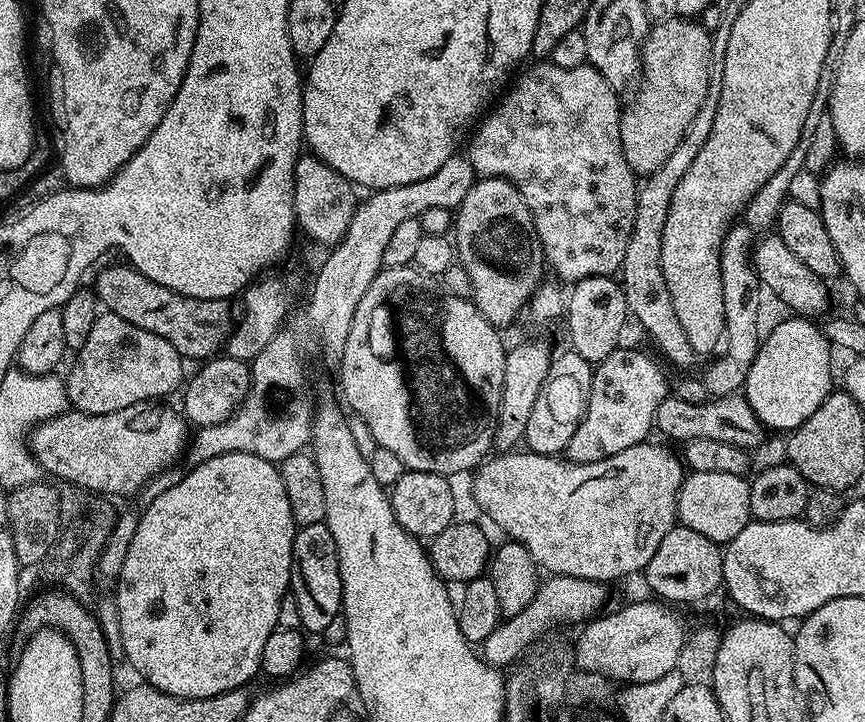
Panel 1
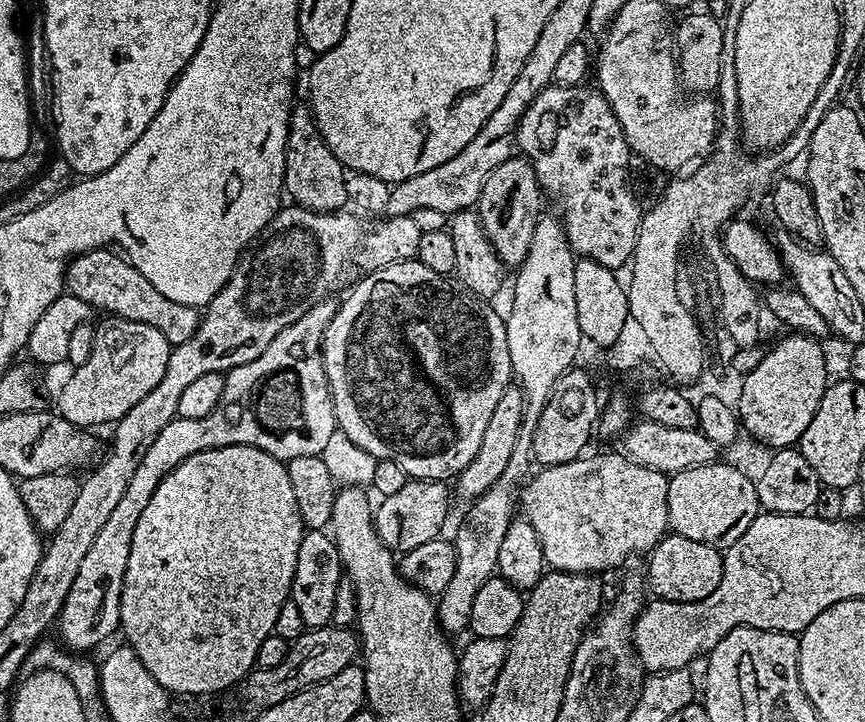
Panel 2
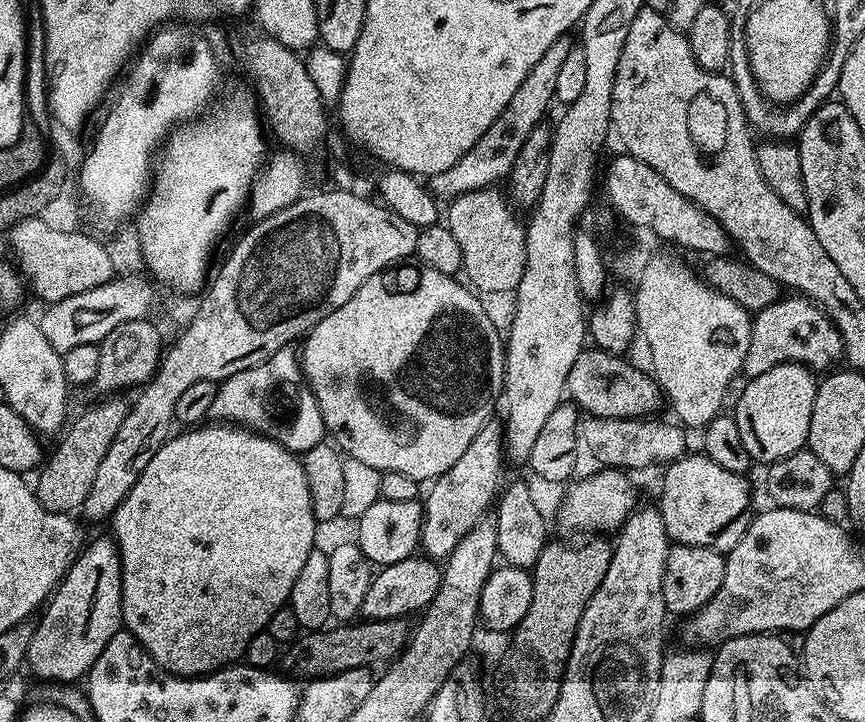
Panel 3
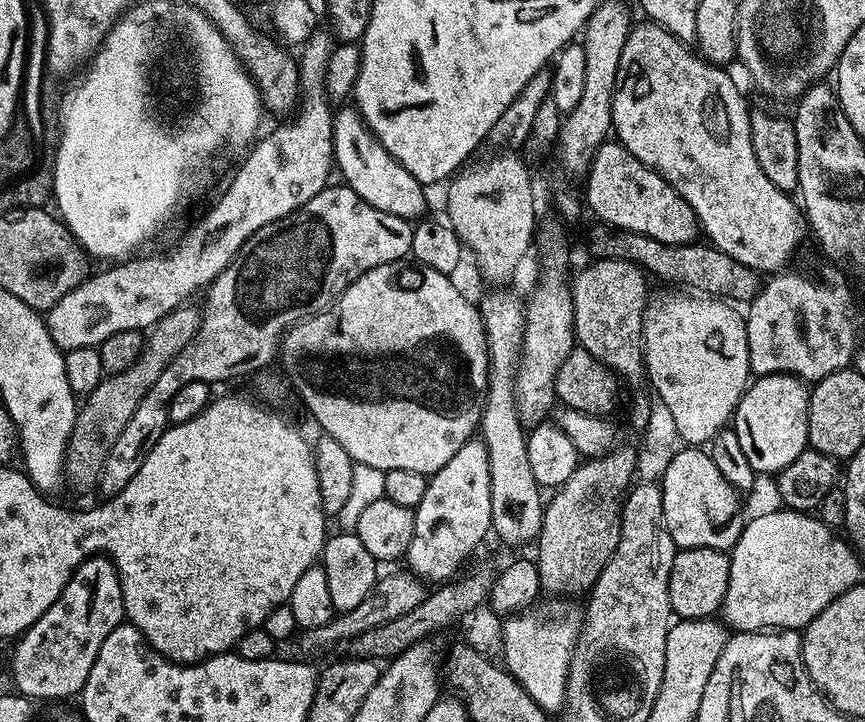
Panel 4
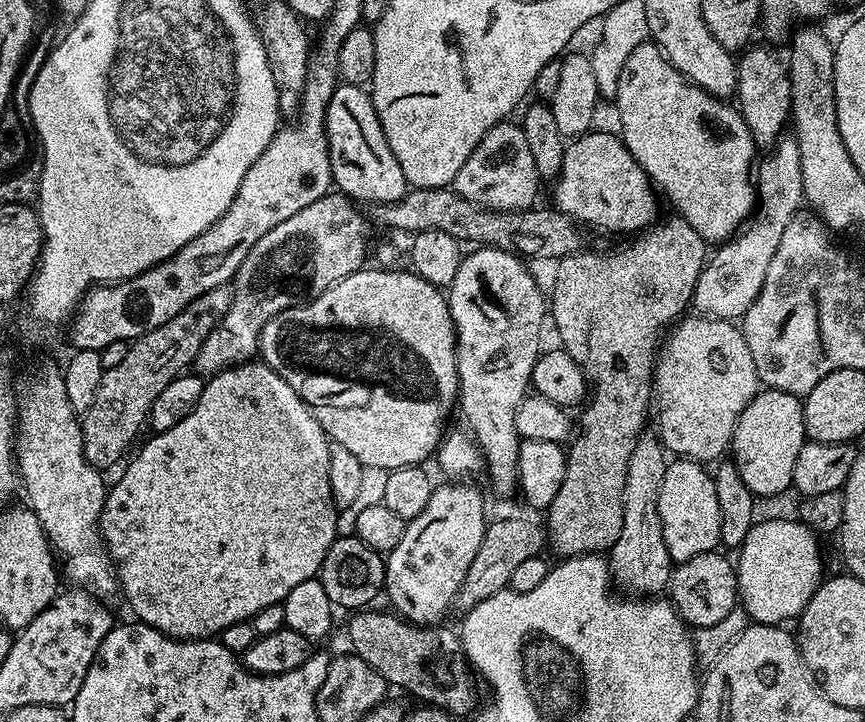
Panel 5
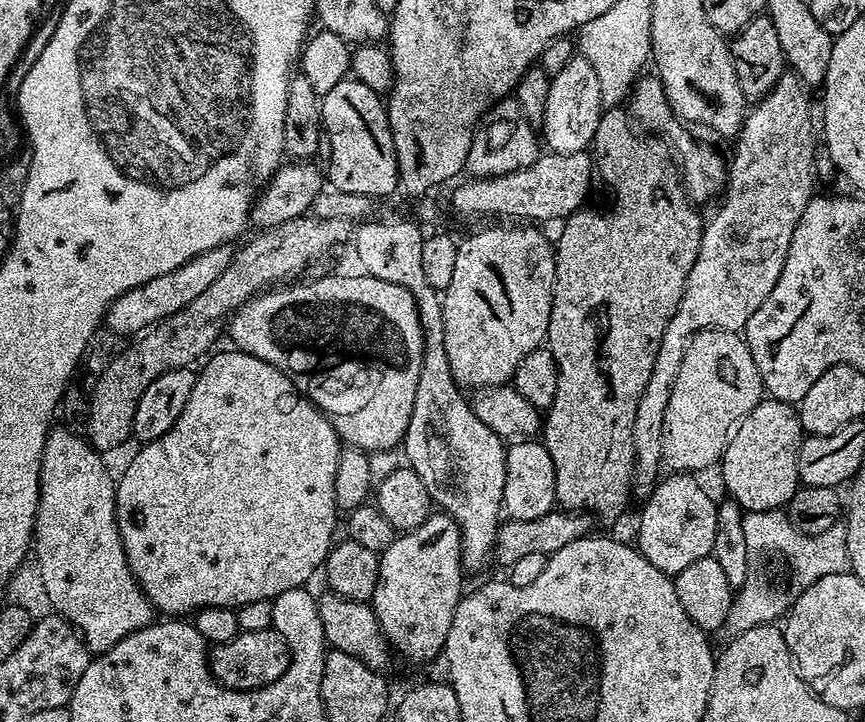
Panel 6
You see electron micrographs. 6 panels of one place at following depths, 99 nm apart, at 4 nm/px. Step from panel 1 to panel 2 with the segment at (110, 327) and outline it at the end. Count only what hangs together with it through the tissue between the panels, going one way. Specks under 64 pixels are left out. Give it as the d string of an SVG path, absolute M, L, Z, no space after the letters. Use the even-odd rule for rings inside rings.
M113 316L104 319L106 319L104 322L95 325L94 345L90 350L90 357L72 370L73 373L58 394L58 406L56 406L57 413L68 422L89 430L95 429L94 426L116 423L142 398L146 398L166 374L166 365L172 349L169 341L158 330L155 330L154 326Z

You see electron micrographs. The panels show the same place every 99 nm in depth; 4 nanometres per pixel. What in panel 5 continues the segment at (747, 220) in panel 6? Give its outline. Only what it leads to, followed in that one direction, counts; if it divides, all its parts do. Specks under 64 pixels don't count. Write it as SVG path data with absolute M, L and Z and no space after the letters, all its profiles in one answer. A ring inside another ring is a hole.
M781 138L772 145L768 156L764 161L759 161L754 172L756 185L756 198L758 207L754 215L741 227L740 231L731 240L725 240L719 245L720 248L707 257L706 263L696 283L696 289L692 295L691 307L697 313L713 317L717 320L739 321L746 314L746 310L758 298L762 290L762 282L766 282L766 270L774 259L774 250L778 250L778 238L786 230L790 218L794 218L796 212L801 211L804 199L804 183L802 182L802 162L798 142L794 138ZM641 434L636 438L634 454L628 459L626 470L626 486L622 494L624 517L622 518L622 534L618 534L618 542L610 549L610 576L625 588L625 593L635 594L640 598L652 598L667 589L671 579L674 561L666 550L666 542L662 538L661 522L658 518L658 490L662 486L662 478L666 474L670 460L666 449L660 443L659 435Z

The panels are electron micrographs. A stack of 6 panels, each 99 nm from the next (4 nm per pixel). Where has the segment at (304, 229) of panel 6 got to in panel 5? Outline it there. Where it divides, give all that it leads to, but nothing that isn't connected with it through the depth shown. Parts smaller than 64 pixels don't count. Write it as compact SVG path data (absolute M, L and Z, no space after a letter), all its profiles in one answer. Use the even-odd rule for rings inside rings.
M228 284L206 290L206 294L202 294L202 298L194 298L194 302L190 302L182 314L174 314L170 322L162 322L162 326L131 341L122 362L104 369L94 403L90 405L90 410L82 414L80 421L84 453L89 464L107 470L111 464L125 459L124 451L131 446L140 427L145 427L154 398L158 398L158 394L170 386L175 376L187 369L184 368L187 364L189 367L195 361L198 350L202 350L202 342L206 342L218 322L226 318L231 301L232 290Z

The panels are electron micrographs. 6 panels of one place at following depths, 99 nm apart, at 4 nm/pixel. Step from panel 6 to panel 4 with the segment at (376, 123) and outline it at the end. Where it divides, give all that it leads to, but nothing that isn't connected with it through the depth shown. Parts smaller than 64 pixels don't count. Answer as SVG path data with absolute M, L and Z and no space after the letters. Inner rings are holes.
M349 106L335 109L332 118L332 147L335 167L344 175L341 176L343 183L352 188L358 198L370 202L374 210L386 210L386 214L394 214L409 222L425 215L425 189L384 149L382 142L368 128L359 108Z

